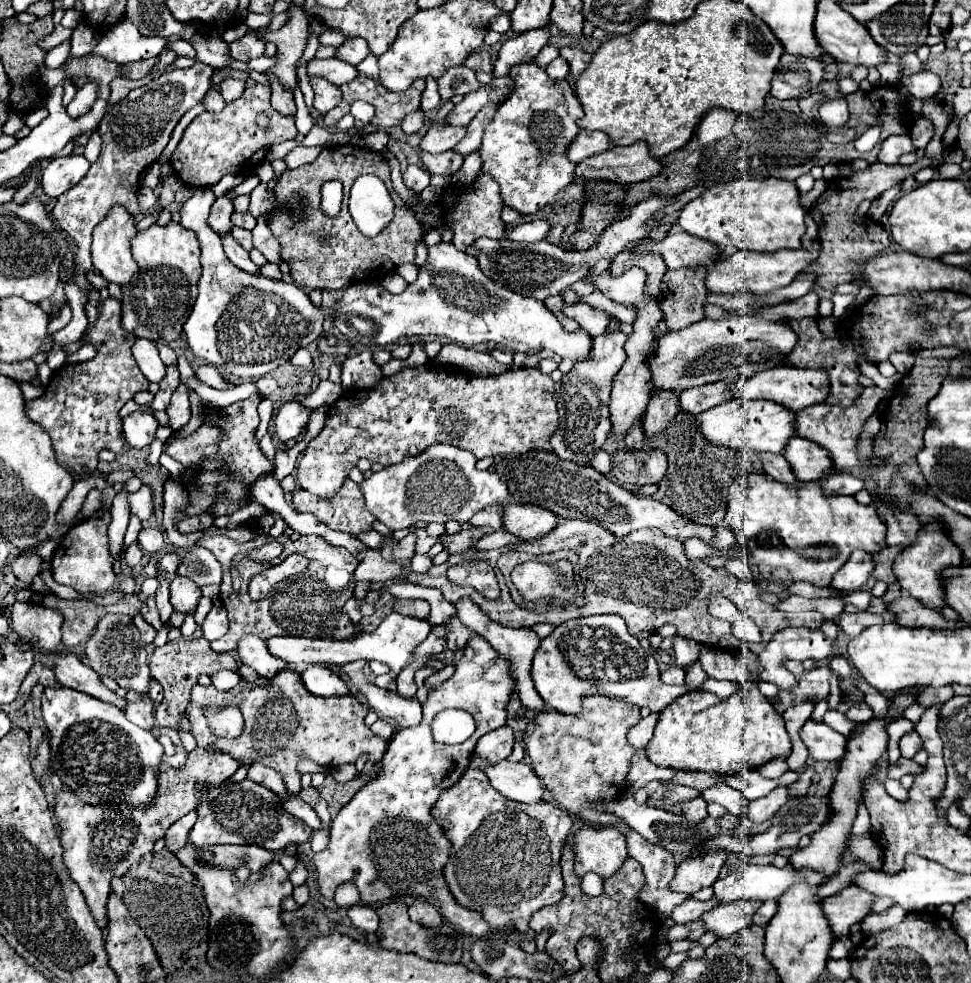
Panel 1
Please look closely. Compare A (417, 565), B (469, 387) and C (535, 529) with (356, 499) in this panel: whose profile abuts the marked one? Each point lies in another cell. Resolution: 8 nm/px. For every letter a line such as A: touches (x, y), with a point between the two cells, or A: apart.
A: apart
B: touches (320, 496)
C: apart

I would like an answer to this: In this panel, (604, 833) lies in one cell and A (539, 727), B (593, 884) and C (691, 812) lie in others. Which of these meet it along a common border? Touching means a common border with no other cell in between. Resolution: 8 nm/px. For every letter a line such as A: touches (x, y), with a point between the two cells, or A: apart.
A: touches (599, 825)
B: touches (595, 874)
C: apart

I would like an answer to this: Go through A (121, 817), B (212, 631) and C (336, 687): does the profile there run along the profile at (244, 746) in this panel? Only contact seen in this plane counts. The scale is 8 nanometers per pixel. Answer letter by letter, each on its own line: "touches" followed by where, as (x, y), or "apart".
A: touches (230, 755)
B: apart
C: touches (317, 695)

